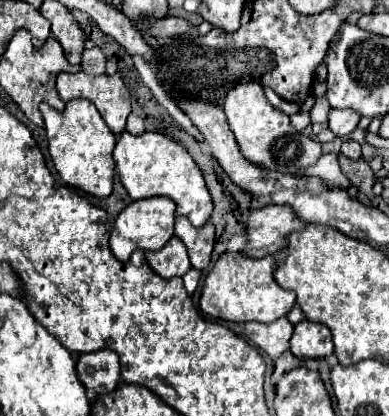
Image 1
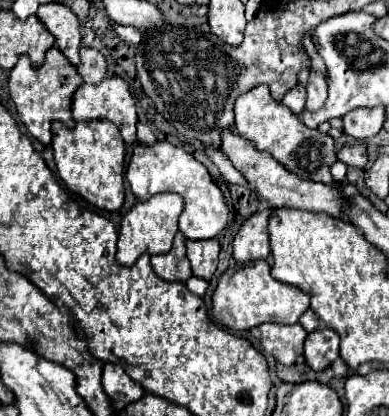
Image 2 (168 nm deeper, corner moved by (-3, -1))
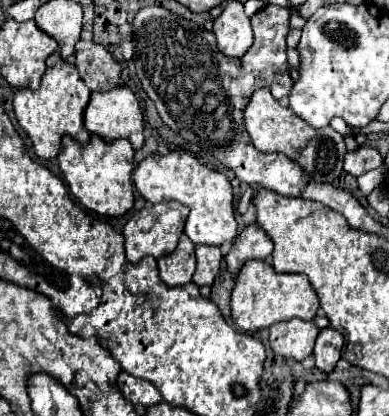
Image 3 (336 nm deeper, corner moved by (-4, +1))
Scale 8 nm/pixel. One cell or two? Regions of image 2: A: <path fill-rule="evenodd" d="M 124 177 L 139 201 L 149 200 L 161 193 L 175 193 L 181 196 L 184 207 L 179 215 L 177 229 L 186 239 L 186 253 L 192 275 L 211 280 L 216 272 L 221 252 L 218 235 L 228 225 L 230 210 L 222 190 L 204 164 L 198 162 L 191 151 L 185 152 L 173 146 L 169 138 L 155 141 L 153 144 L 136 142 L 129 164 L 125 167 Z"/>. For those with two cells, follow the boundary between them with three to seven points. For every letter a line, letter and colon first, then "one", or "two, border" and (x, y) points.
A: two, border (217, 237), (209, 237), (204, 240), (186, 240)

